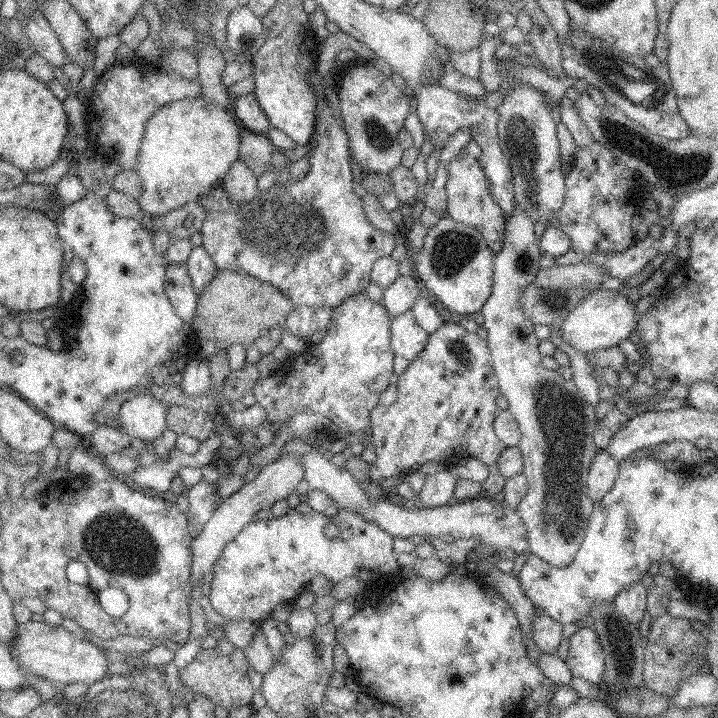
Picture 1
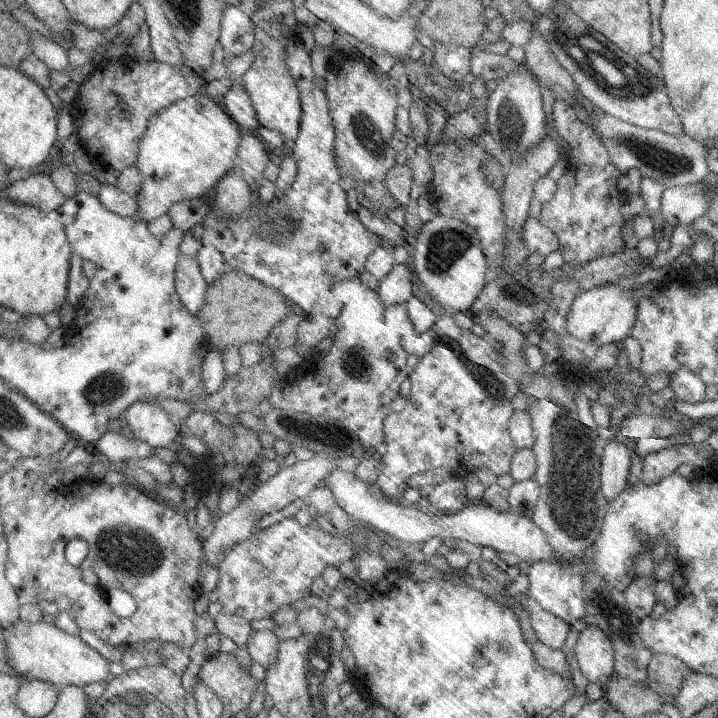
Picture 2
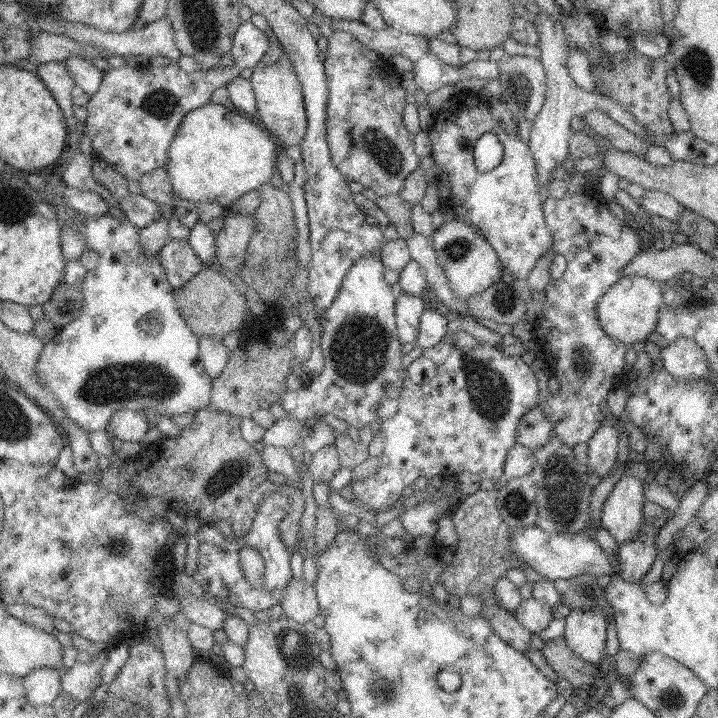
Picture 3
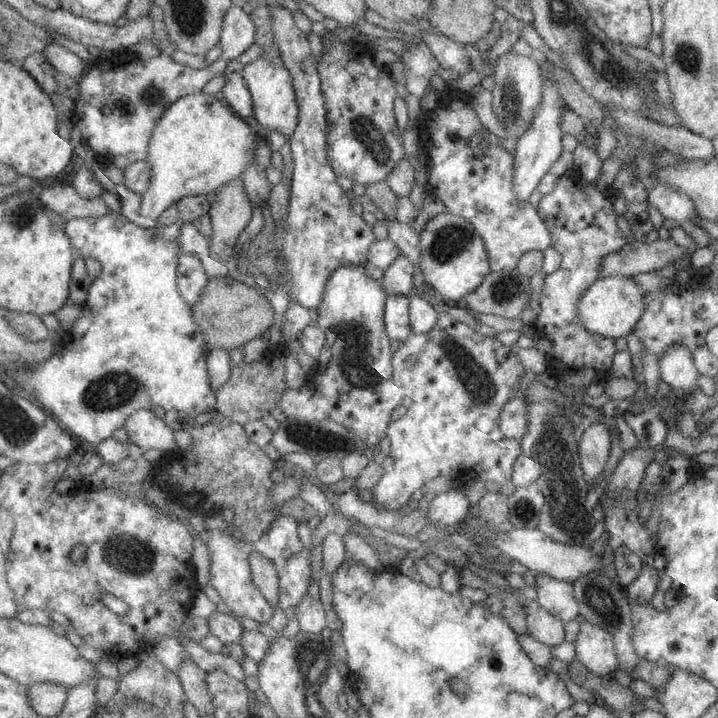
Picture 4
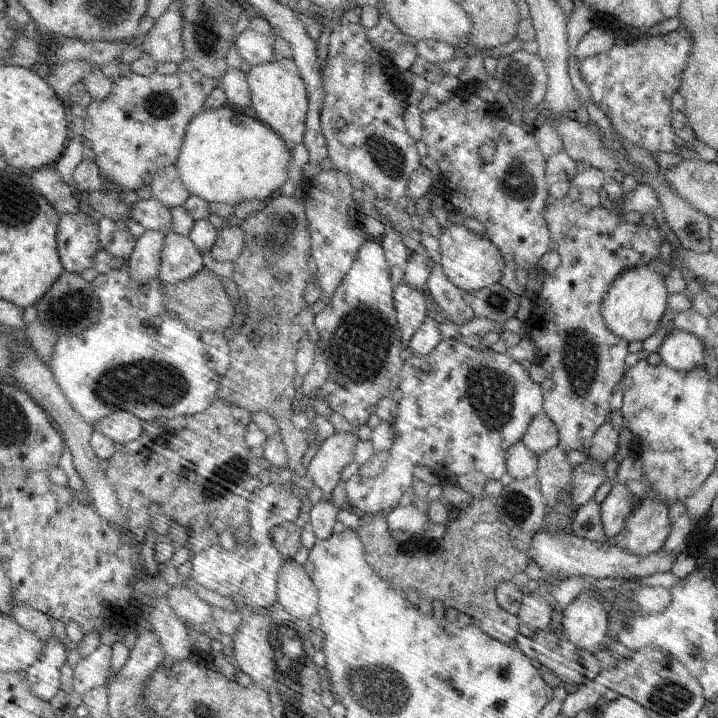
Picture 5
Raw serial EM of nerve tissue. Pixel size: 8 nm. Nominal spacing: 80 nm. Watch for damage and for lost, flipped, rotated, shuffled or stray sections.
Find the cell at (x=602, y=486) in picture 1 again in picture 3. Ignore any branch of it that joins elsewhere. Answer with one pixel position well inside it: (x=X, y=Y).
(x=603, y=446)

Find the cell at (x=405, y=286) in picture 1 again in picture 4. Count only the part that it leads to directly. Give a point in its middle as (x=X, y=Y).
(x=397, y=281)

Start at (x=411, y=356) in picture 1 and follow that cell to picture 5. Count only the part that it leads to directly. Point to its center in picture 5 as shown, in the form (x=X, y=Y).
(x=411, y=308)

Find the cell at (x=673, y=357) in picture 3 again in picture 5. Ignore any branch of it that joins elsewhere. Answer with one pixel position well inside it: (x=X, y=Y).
(x=680, y=350)

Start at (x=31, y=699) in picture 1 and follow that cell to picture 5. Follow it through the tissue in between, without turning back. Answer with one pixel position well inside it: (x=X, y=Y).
(x=45, y=677)

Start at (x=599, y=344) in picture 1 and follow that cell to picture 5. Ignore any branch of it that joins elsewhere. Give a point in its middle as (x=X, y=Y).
(x=632, y=311)

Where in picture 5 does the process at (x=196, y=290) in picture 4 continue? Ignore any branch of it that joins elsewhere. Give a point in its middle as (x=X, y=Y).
(x=182, y=259)

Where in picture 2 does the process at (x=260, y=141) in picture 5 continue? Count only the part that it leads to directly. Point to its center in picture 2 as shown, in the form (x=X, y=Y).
(x=193, y=146)

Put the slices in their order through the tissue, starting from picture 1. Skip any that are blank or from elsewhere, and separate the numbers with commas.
1, 2, 4, 3, 5

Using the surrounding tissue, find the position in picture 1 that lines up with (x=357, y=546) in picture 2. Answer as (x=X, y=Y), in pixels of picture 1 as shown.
(x=348, y=543)

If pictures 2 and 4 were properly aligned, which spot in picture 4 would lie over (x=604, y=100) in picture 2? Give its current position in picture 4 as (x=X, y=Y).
(x=603, y=96)

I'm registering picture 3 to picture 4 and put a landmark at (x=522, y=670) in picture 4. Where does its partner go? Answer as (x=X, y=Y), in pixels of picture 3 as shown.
(x=512, y=663)

